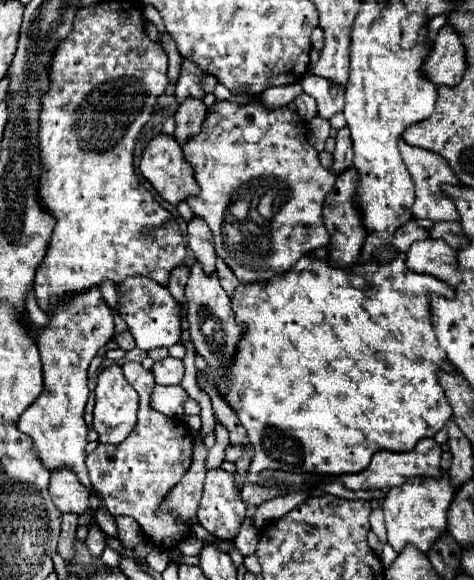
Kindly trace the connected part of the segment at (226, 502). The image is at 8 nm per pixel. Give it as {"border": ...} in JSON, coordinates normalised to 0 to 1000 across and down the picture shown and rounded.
{"border":[[[470,807],[441,810],[420,869],[420,903],[466,931],[492,931],[517,890],[517,866],[496,845],[492,817]]]}

